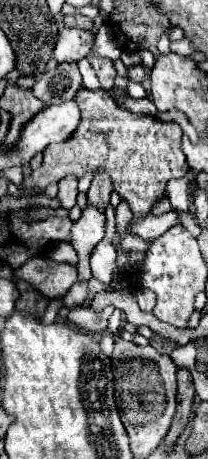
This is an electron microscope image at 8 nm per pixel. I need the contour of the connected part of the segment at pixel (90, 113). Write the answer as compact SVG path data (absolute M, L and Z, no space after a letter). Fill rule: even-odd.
M81 89L77 95L81 107L81 123L71 139L49 145L43 151L43 163L23 177L23 191L37 189L43 193L51 183L59 183L67 175L81 179L85 173L107 173L113 189L129 203L135 217L151 213L153 205L165 197L167 181L183 177L189 169L181 151L181 129L151 115L137 115L119 107L103 89Z

